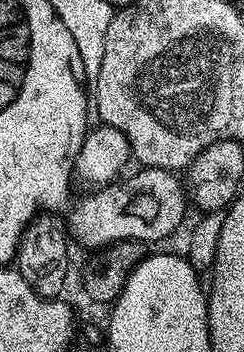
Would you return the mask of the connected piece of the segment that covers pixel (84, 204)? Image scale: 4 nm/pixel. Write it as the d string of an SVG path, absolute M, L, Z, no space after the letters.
M137 169L137 174L132 178L132 194L121 184L105 184L93 189L92 194L80 198L72 206L72 226L70 222L71 237L81 242L84 246L100 246L107 248L113 242L160 242L168 238L184 222L184 202L186 206L186 190L175 173L171 170Z

